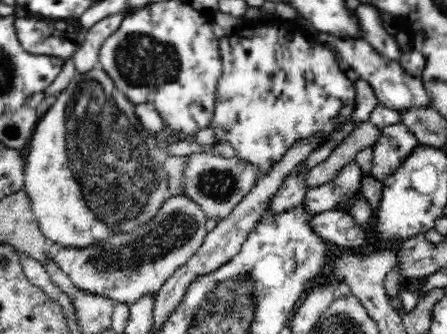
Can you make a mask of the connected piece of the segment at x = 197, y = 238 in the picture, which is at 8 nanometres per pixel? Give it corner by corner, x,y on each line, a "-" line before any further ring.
168,197
156,216
130,232
114,232
100,242
82,248
58,247
53,261
80,290
110,298
117,303
132,304
146,295
156,296
167,278
192,258
206,232
204,211
190,198

